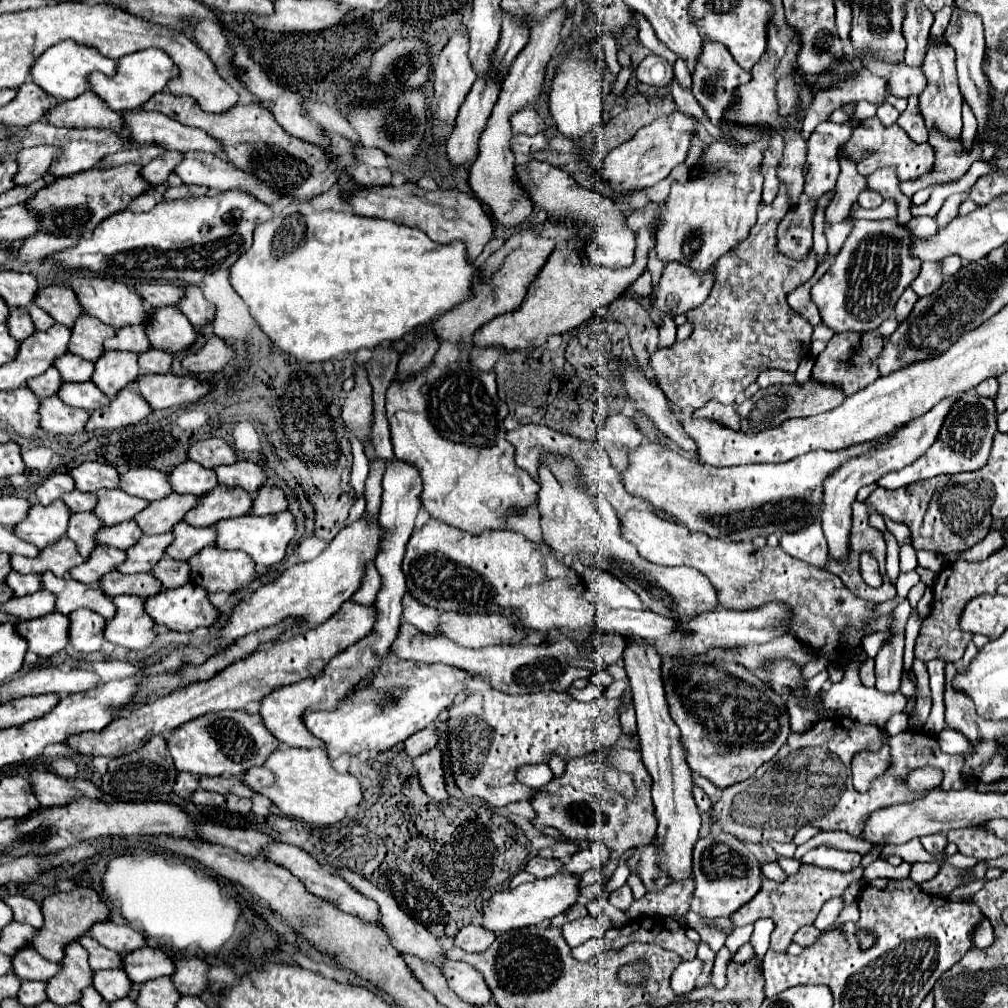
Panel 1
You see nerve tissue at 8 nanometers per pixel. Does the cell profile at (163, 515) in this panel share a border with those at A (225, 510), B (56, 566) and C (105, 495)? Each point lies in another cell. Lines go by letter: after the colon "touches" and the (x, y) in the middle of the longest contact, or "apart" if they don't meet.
A: touches (191, 508)
B: apart
C: touches (141, 510)

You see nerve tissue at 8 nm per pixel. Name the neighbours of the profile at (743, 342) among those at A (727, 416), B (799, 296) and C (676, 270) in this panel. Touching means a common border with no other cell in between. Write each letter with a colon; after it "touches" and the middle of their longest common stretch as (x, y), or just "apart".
A: touches (714, 400)
B: touches (793, 308)
C: touches (706, 297)

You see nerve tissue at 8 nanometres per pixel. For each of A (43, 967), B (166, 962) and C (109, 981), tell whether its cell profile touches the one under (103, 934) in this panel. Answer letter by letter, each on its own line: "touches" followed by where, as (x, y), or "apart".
A: apart
B: touches (133, 950)
C: apart

